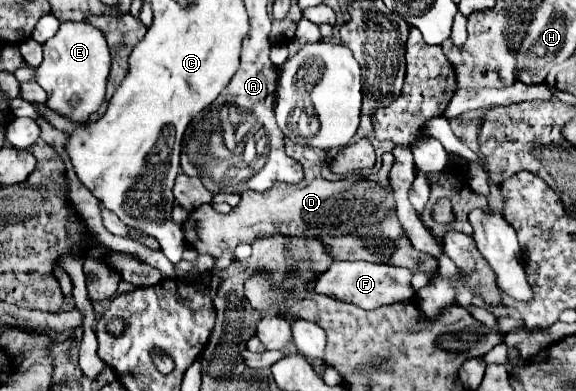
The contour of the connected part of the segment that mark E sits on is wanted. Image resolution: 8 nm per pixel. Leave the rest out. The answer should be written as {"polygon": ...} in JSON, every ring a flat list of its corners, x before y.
{"polygon":[[61,23,55,37,45,45,45,59,35,69,35,81,47,91,45,105,75,123,87,123,105,99,105,83,111,69,111,55,103,33,89,23]]}

